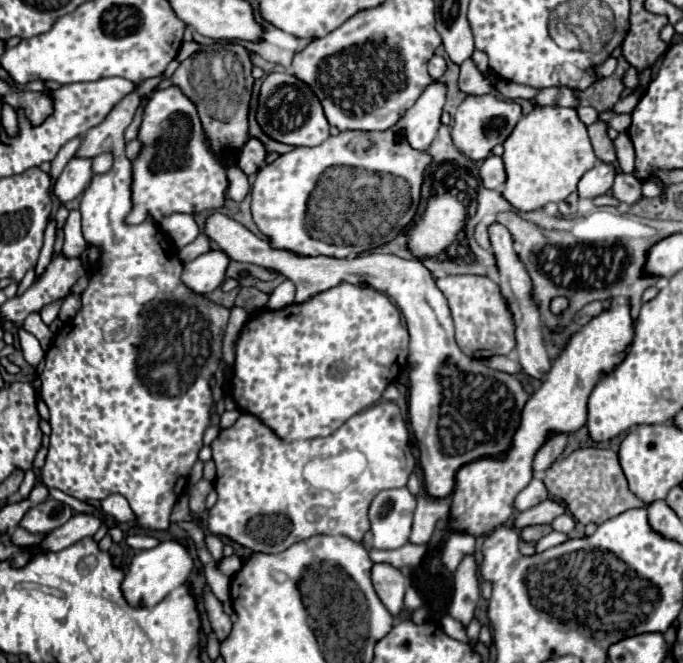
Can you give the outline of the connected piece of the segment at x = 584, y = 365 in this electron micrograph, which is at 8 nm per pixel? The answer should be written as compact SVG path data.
M606 302L606 308L592 318L586 326L578 328L570 342L564 346L560 358L552 364L544 378L544 384L530 396L522 410L522 422L512 440L512 448L502 458L480 458L460 468L456 476L456 488L452 494L450 526L456 532L488 534L496 526L510 520L514 498L532 480L532 460L538 448L548 440L552 432L576 432L586 424L588 396L596 382L614 370L626 356L626 348L634 340L634 320L630 316L630 302L618 304Z

